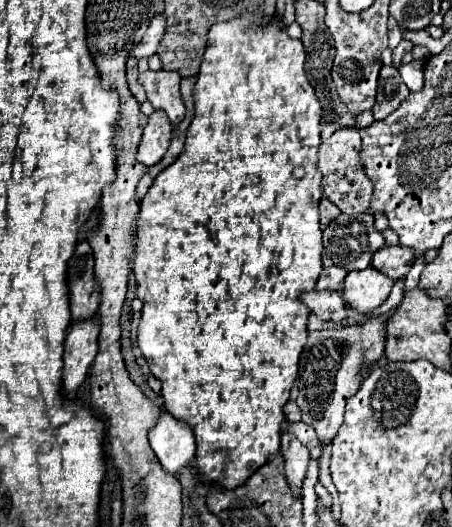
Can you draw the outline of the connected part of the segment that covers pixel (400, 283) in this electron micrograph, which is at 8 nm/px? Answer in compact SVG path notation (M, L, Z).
M396 280L394 286L392 286L392 292L390 292L390 296L388 296L388 300L386 300L386 302L384 302L372 316L384 314L384 312L396 308L396 306L402 302L402 298L404 298L404 280Z

